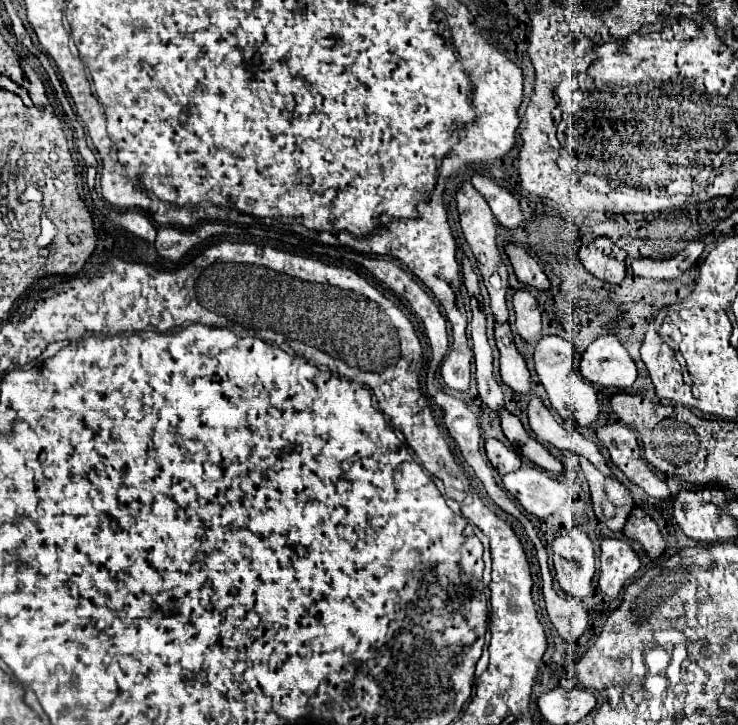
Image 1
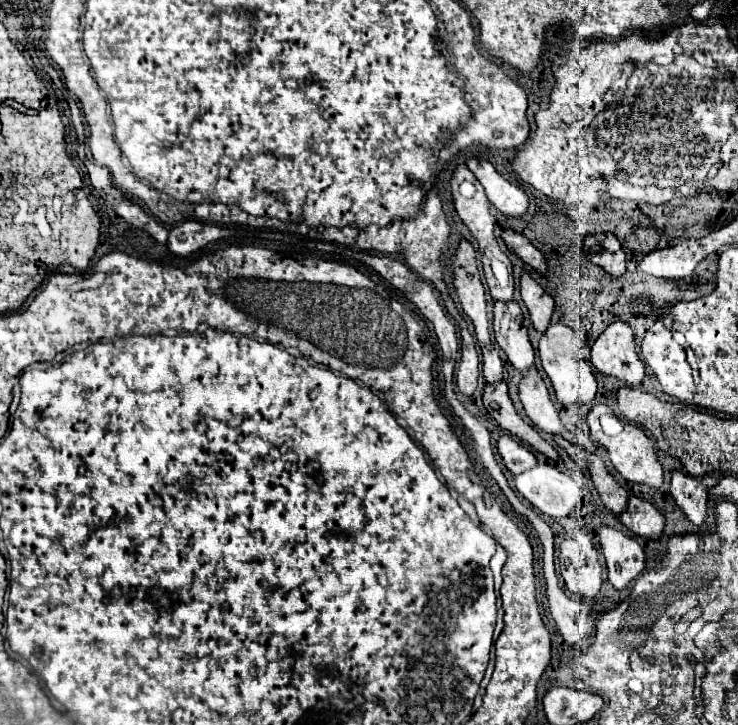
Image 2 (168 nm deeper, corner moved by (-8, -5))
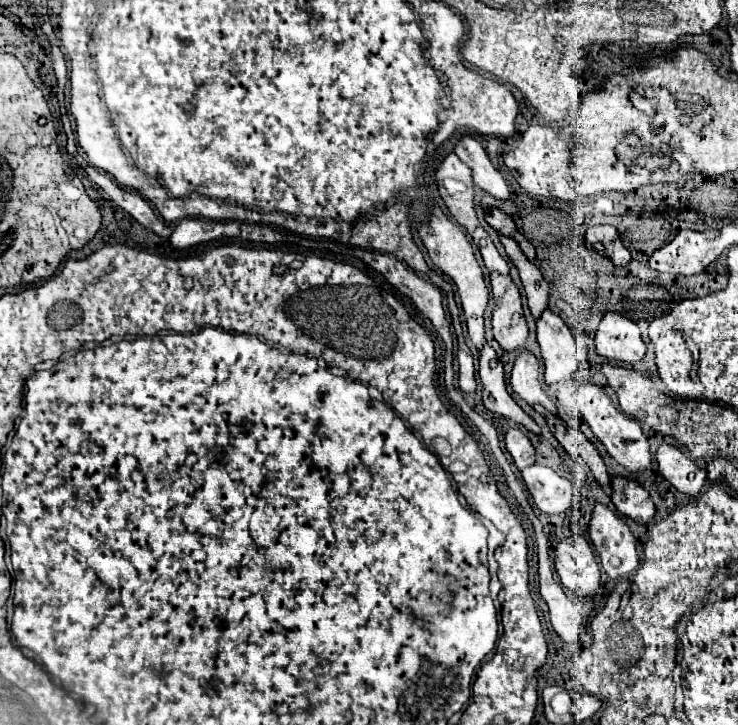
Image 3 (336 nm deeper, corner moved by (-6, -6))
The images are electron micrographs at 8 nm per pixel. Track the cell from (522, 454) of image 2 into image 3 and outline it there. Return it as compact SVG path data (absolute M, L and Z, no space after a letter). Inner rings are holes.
M510 428L506 432L506 448L514 458L514 464L518 470L524 470L526 466L534 464L534 446L528 440L528 436L520 428Z

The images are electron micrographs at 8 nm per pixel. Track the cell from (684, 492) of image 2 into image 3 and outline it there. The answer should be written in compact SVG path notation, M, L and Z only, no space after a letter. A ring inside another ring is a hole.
M662 442L654 452L660 474L678 490L688 496L700 494L706 482L706 470L698 466L692 458L688 458L674 444Z

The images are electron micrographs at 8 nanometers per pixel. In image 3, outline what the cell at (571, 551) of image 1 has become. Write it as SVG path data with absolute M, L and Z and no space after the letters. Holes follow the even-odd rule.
M560 542L554 550L554 566L564 588L580 592L584 596L594 596L600 586L600 566L594 558L588 542L580 544Z

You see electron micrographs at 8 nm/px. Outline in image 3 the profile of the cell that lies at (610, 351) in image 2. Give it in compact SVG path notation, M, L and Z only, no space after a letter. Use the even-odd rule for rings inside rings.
M618 312L604 314L602 322L598 324L594 342L596 342L596 352L602 358L618 362L634 364L642 360L646 352L646 344L642 340L638 324Z

